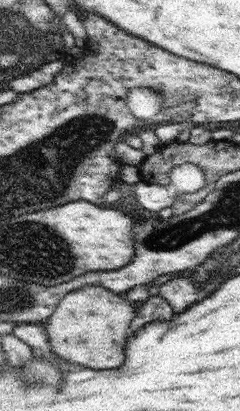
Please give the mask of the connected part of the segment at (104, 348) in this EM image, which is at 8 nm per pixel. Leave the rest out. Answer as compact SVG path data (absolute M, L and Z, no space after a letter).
M88 285L82 290L70 292L56 305L45 327L51 352L68 362L94 370L120 368L126 358L126 334L129 334L129 326L135 316L136 309L108 288Z

